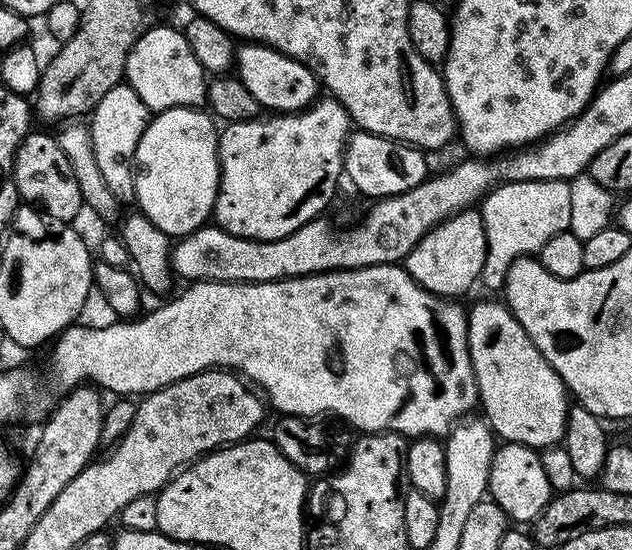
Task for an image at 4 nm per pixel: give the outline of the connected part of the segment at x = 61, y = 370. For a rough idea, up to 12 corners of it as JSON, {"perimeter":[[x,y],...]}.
{"perimeter":[[403,264],[193,281],[55,338],[61,391],[213,366],[280,415],[445,436],[465,306]]}

